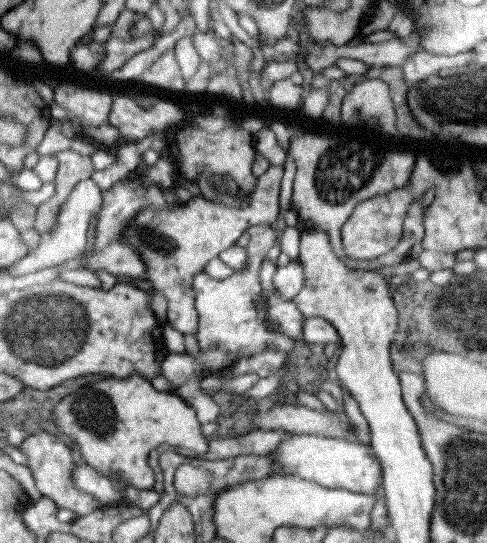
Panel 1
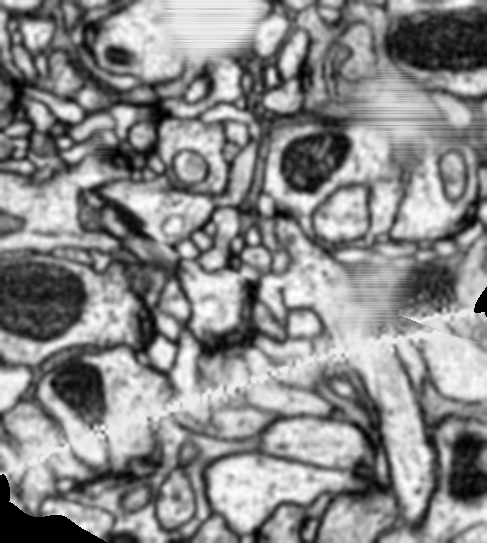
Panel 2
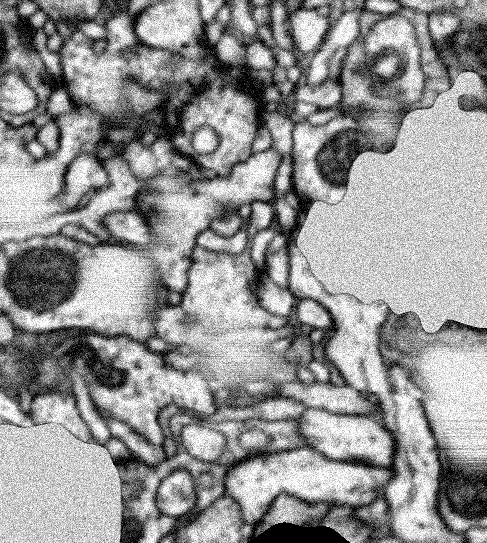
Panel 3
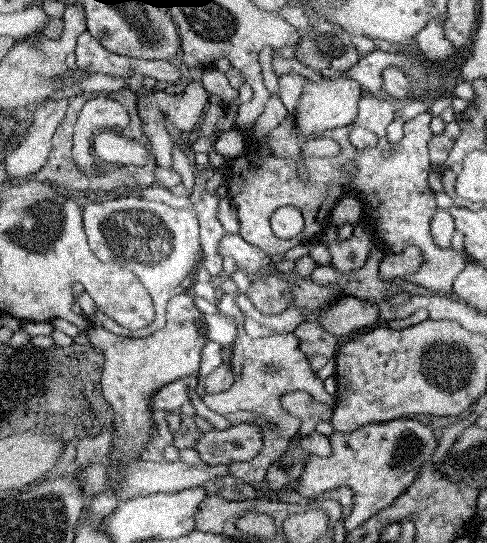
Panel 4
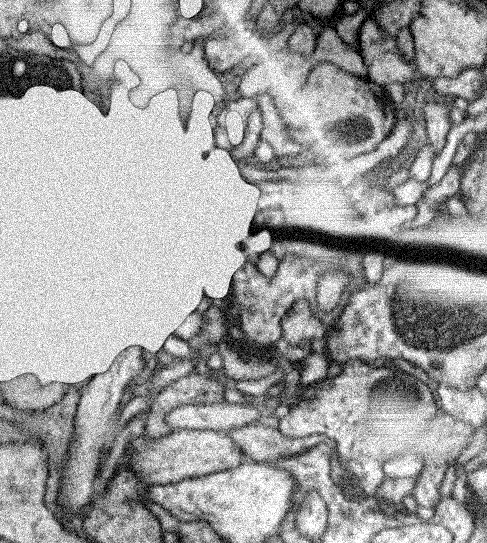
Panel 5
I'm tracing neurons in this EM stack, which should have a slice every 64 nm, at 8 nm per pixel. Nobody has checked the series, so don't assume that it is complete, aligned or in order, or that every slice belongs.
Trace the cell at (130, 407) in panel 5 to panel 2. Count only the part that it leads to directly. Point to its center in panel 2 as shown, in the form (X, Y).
(343, 388)

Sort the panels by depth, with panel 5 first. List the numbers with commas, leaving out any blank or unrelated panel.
5, 2, 1, 3, 4

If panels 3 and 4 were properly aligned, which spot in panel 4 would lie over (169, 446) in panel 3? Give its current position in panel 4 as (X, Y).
(345, 530)

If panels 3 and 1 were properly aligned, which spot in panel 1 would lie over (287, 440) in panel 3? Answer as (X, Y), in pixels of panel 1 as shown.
(283, 469)

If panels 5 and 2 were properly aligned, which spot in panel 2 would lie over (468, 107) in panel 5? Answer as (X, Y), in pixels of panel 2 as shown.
(5, 27)

